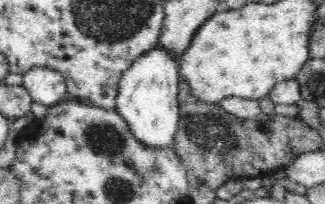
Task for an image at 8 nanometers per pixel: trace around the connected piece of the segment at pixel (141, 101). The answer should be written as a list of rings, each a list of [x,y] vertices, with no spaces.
[[[158,41],[158,45],[154,45],[144,55],[140,55],[132,63],[132,67],[122,75],[122,79],[118,81],[116,109],[126,119],[132,133],[138,135],[138,141],[146,143],[146,147],[152,147],[152,149],[168,149],[168,147],[174,147],[174,137],[176,137],[178,125],[180,125],[180,101],[178,101],[178,95],[180,95],[180,61],[178,61],[178,57],[174,53],[170,53]]]

